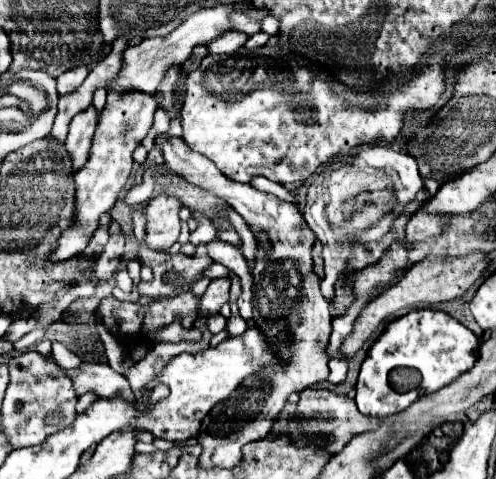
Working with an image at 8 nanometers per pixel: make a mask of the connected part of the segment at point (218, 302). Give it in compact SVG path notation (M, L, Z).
M216 278L208 284L204 296L200 298L200 316L208 318L220 312L220 308L228 302L230 292L230 280L228 278Z

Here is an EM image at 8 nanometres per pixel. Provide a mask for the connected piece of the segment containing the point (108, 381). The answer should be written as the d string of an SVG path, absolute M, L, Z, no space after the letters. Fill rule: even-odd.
M84 362L82 368L70 370L70 376L74 376L74 388L78 394L84 392L96 392L102 398L122 398L124 402L136 402L136 394L130 388L130 382L126 376L112 370L108 364L90 364Z

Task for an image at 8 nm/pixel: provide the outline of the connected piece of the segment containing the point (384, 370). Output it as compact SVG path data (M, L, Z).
M412 310L390 322L368 350L356 382L358 410L374 418L390 418L406 410L422 394L432 394L468 372L480 358L480 340L456 318L440 310Z

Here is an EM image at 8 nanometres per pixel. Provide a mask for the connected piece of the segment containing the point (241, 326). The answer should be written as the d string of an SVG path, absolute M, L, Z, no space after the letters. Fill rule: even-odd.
M232 310L232 316L228 318L228 326L226 326L226 330L230 332L230 336L242 334L246 330L246 326L248 326L248 322L240 316L240 312L238 310Z

